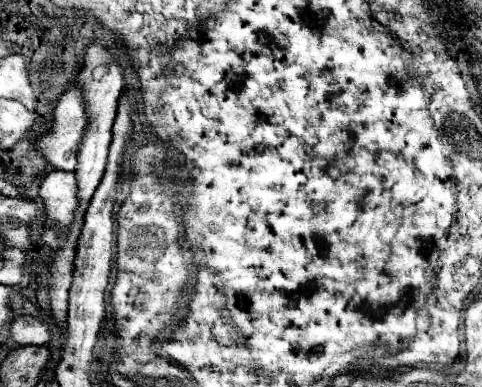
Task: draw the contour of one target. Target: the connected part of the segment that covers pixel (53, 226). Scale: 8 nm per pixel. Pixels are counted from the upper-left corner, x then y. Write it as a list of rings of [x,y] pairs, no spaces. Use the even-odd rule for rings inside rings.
[[[52,171],[44,177],[38,195],[42,197],[44,209],[46,209],[46,225],[40,233],[42,241],[56,249],[60,247],[60,235],[64,235],[68,231],[68,225],[72,223],[76,205],[78,205],[78,187],[76,187],[76,179],[74,173],[68,171]]]

